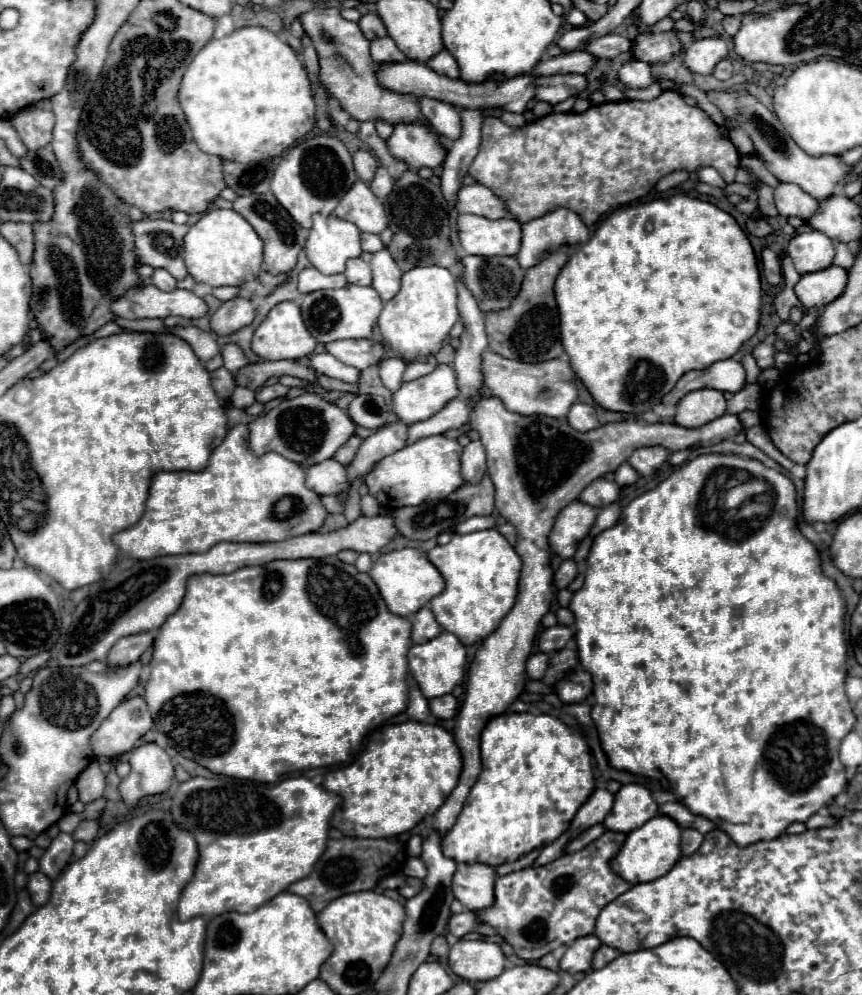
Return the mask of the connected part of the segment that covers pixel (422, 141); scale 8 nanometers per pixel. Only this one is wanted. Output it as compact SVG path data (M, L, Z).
M426 121L396 125L394 133L386 139L386 147L396 161L406 163L410 169L434 169L446 159L440 135Z

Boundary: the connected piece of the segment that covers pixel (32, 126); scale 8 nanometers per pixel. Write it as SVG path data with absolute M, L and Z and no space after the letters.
M30 109L28 113L18 113L12 117L12 127L18 131L24 145L34 151L52 141L54 115L44 109Z

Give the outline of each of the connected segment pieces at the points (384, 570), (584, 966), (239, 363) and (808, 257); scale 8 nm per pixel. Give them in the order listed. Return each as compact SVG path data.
M412 547L382 553L376 559L376 563L370 571L370 577L378 585L380 595L386 601L388 609L400 617L408 617L408 615L416 613L432 597L436 597L440 591L444 591L444 579L440 575L440 571L436 571L436 567L432 567L432 563L428 561L428 557L424 553L420 553L418 549L412 549Z
M586 935L576 939L568 945L564 957L560 959L560 969L566 973L578 973L578 971L590 971L594 951L600 947L600 939L596 935Z
M226 343L220 353L222 353L222 359L224 359L224 367L232 375L236 375L242 367L246 367L250 363L248 357L244 355L244 351L240 349L240 345L236 345L236 343Z
M810 229L790 239L788 255L792 257L794 267L800 275L814 273L832 265L834 241L828 235L816 229Z

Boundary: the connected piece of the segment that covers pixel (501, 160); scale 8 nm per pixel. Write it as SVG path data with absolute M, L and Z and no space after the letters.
M662 91L662 95L652 101L606 101L602 105L592 105L584 113L548 113L518 129L506 125L498 117L485 117L478 155L470 163L468 175L474 177L476 183L488 187L520 223L538 219L556 207L568 207L592 227L608 209L646 195L664 175L676 169L698 171L700 167L714 167L726 183L732 183L740 167L740 155L732 141L720 135L718 125L702 109L686 105L678 91Z

